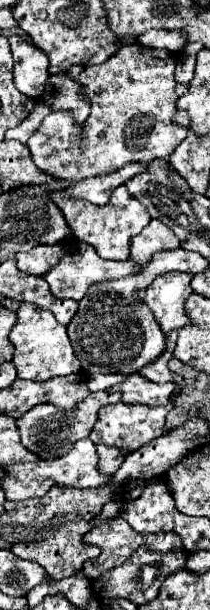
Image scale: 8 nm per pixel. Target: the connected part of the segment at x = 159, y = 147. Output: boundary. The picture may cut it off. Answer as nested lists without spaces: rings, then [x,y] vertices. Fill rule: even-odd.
[[[140,43],[122,45],[102,65],[86,67],[76,77],[76,81],[84,85],[86,97],[90,99],[90,105],[92,105],[90,117],[86,119],[84,127],[80,127],[80,125],[74,125],[74,119],[68,113],[50,113],[28,139],[34,165],[52,177],[74,183],[84,177],[118,171],[126,163],[168,157],[178,147],[178,143],[182,143],[188,135],[188,127],[174,123],[174,115],[178,113],[176,109],[178,95],[174,91],[174,85],[176,85],[174,69],[176,69],[176,59],[172,59],[170,51],[144,47]]]

